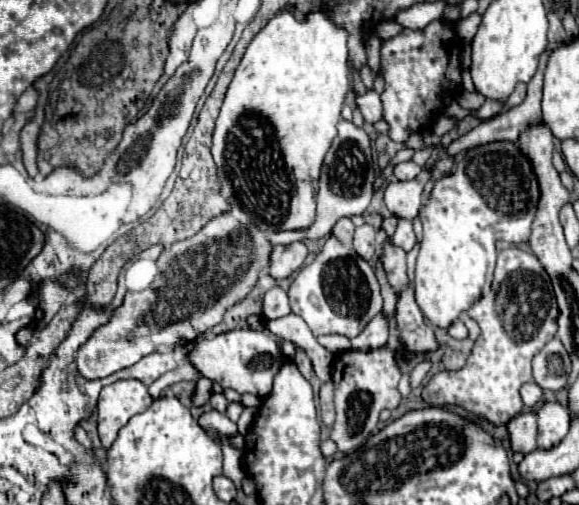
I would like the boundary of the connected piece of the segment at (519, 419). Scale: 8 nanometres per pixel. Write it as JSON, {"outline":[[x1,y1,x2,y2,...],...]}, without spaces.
{"outline":[[532,410,518,414,510,420,508,432,514,452,532,452,536,448,536,414]]}

